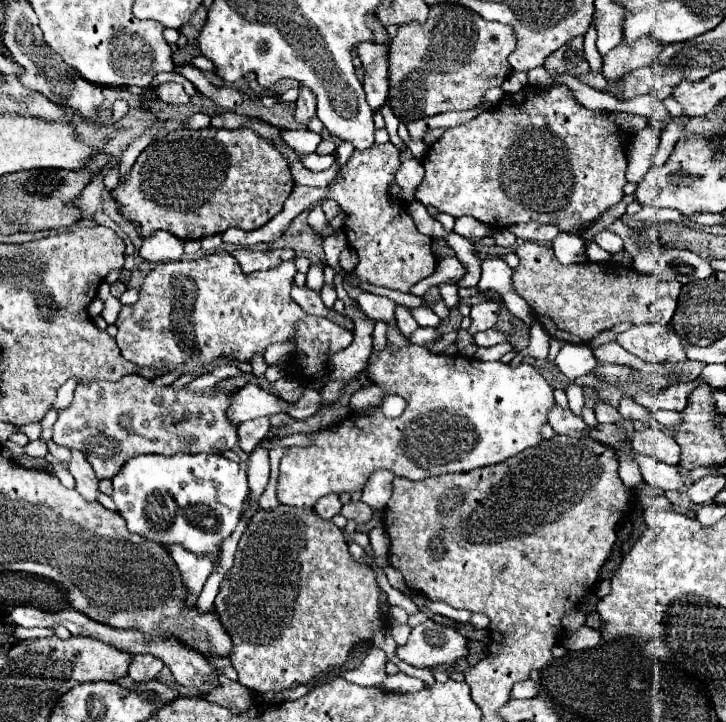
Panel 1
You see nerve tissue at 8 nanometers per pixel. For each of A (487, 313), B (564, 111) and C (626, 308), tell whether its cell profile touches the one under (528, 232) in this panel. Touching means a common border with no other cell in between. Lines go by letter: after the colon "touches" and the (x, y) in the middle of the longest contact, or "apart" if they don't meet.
A: apart
B: touches (536, 221)
C: touches (534, 241)

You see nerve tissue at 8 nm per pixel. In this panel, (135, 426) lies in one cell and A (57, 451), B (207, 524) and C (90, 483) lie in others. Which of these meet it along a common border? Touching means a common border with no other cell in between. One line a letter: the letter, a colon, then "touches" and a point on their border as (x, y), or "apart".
A: touches (60, 444)
B: touches (165, 454)
C: touches (87, 461)

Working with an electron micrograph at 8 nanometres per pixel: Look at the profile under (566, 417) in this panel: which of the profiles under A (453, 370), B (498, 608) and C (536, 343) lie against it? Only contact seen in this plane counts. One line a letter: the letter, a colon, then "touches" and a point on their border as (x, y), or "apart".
A: touches (547, 413)
B: touches (570, 436)
C: apart

